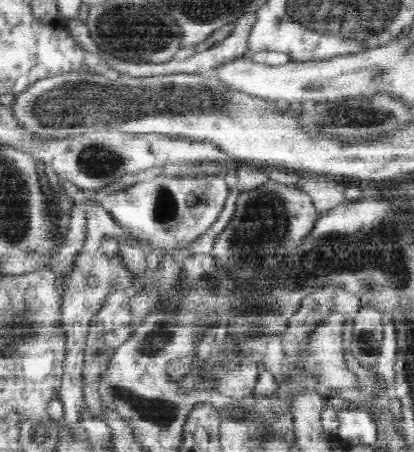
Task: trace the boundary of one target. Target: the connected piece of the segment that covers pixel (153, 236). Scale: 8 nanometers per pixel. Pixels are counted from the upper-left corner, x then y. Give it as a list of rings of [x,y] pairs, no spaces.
[[[162,176],[141,181],[146,182],[142,188],[125,188],[108,194],[100,202],[132,239],[138,238],[141,245],[150,240],[152,249],[173,252],[188,248],[214,224],[226,205],[229,189],[222,176]]]

